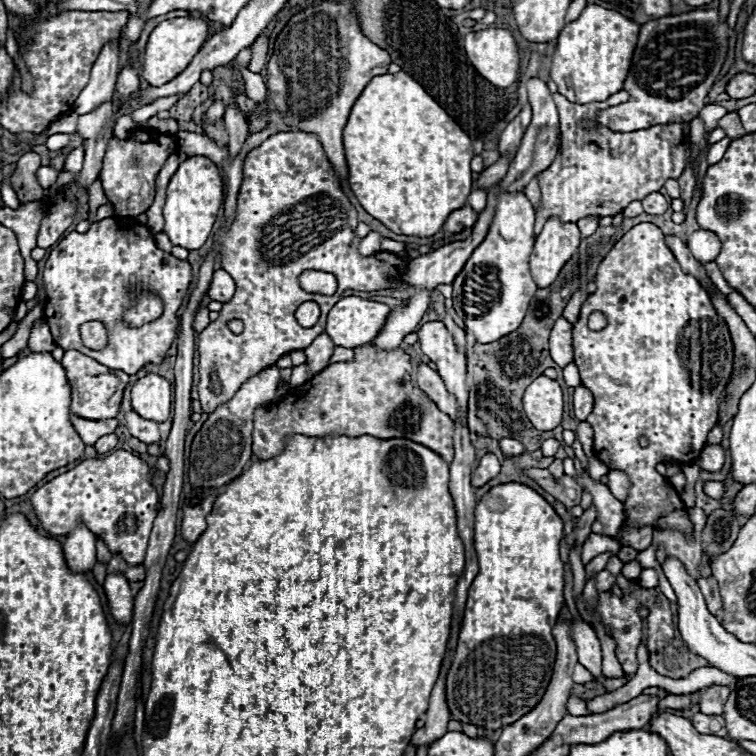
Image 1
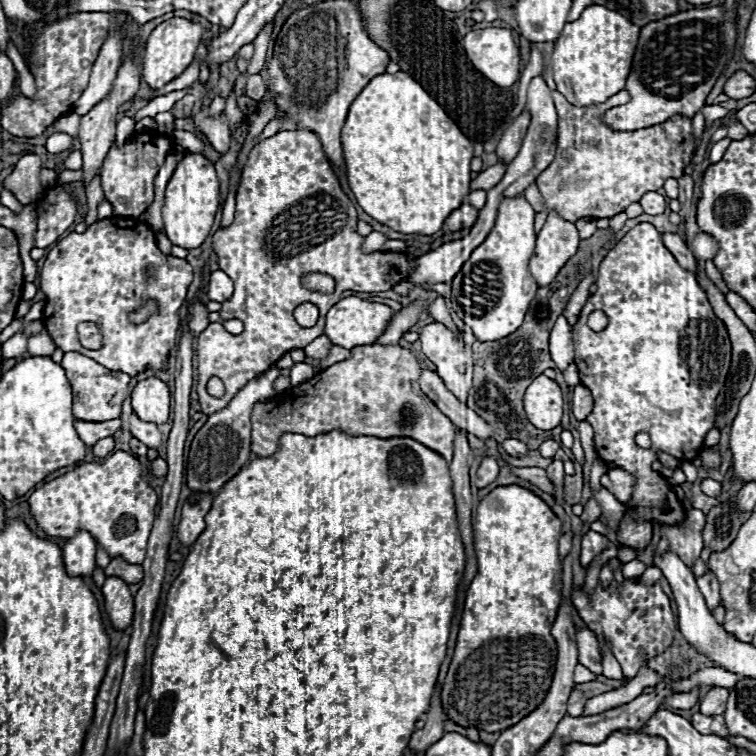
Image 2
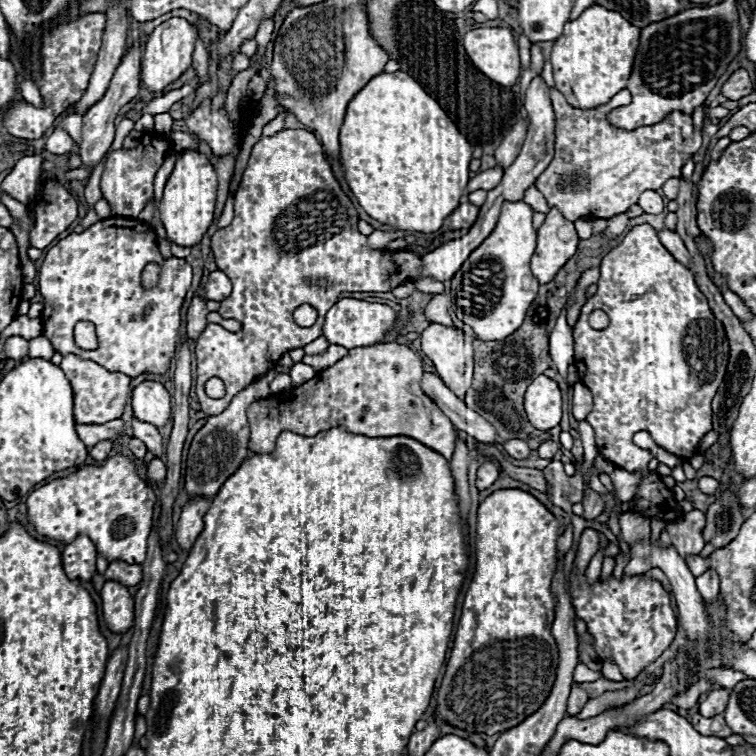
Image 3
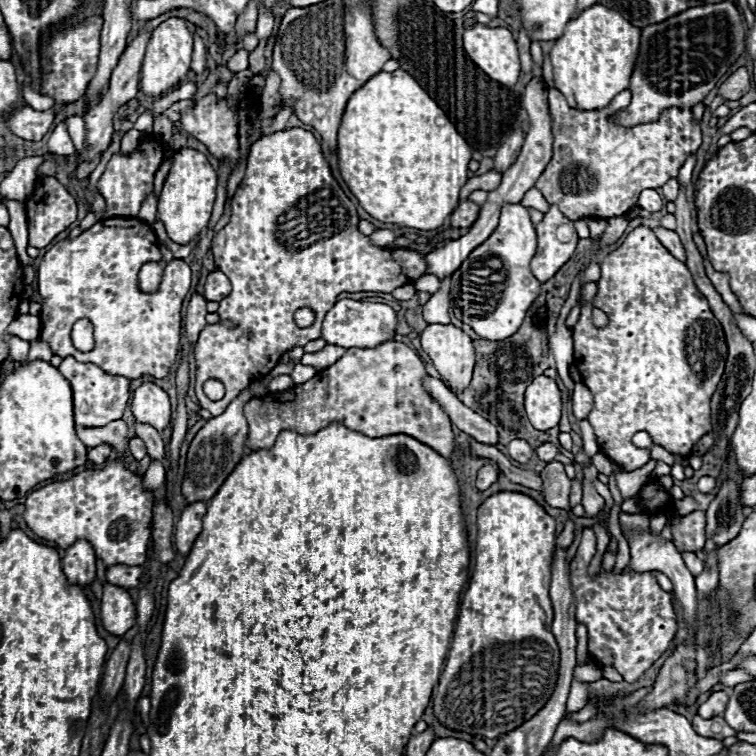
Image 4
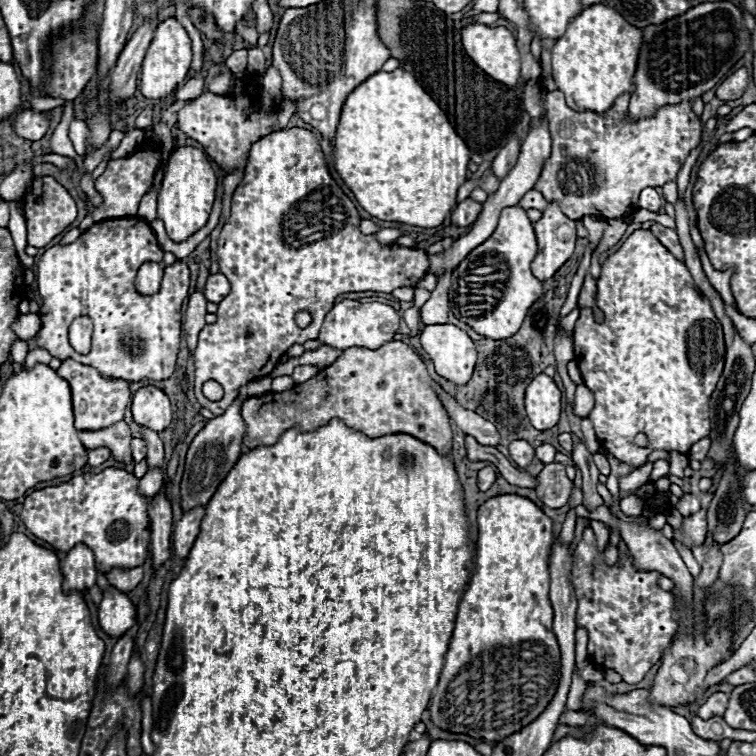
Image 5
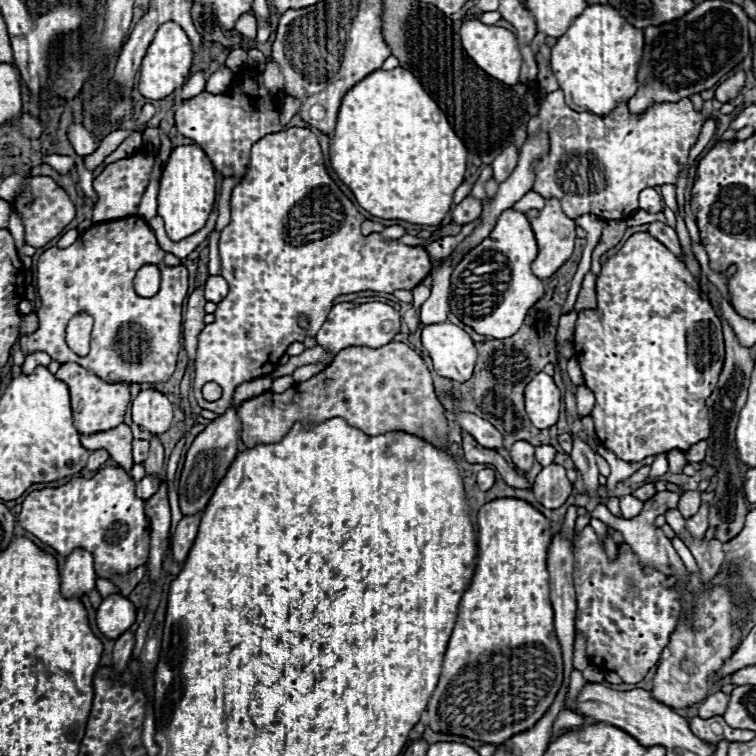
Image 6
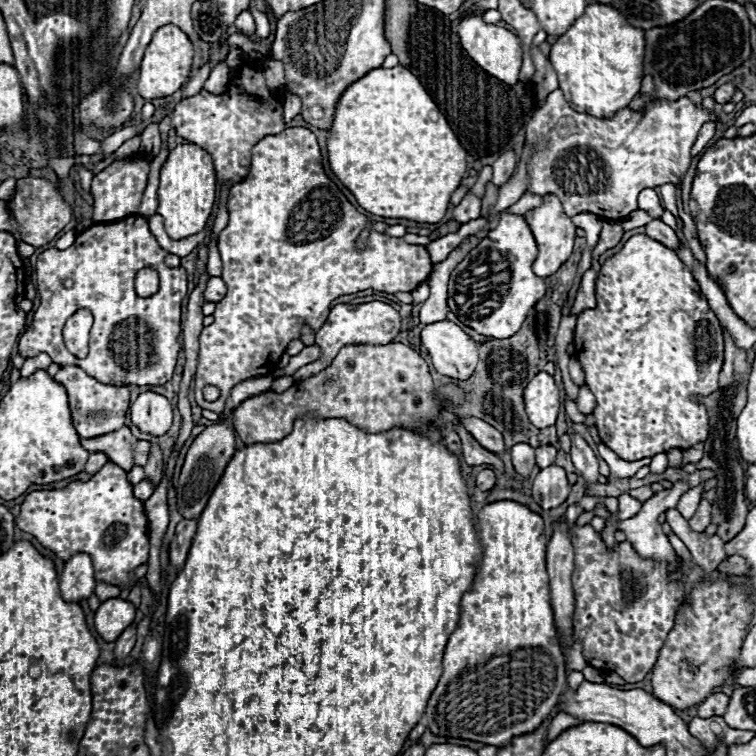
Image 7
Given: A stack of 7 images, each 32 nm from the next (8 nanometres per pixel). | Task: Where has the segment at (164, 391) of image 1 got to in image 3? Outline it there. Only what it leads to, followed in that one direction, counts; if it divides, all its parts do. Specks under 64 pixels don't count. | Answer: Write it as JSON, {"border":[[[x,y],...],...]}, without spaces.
{"border":[[[146,380],[132,392],[132,410],[140,422],[162,428],[170,420],[170,394],[162,384]]]}

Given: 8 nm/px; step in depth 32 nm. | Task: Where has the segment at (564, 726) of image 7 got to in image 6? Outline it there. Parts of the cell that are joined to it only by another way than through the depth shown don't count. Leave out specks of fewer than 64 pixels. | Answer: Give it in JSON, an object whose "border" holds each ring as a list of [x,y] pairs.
{"border":[[[562,710],[562,712],[556,716],[554,724],[552,724],[552,738],[556,738],[562,728],[576,728],[576,726],[582,726],[584,722],[586,722],[586,720],[584,720],[582,716],[576,716],[574,712]]]}

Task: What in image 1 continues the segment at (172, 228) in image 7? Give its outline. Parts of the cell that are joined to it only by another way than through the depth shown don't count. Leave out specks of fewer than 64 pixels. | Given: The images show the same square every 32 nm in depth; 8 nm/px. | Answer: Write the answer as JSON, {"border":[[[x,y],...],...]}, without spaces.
{"border":[[[190,156],[180,162],[176,174],[170,178],[166,190],[166,204],[164,204],[164,232],[168,234],[174,246],[182,246],[188,250],[198,250],[212,232],[216,214],[222,206],[222,178],[214,162],[204,156]]]}

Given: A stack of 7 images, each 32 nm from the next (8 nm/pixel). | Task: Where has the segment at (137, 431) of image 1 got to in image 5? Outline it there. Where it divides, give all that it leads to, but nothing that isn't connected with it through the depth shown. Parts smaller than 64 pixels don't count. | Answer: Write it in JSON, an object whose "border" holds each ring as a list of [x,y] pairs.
{"border":[[[140,428],[140,432],[144,434],[144,440],[148,442],[148,456],[146,456],[148,470],[160,468],[162,472],[166,472],[166,468],[162,468],[164,466],[164,446],[162,446],[160,436],[148,428]]]}

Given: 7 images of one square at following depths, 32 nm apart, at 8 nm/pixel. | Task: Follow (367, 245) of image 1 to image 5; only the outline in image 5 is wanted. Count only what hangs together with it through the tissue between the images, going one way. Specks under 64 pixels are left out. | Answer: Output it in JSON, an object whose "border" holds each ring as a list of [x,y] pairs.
{"border":[[[382,228],[380,232],[376,232],[376,238],[378,238],[378,242],[382,242],[382,244],[390,244],[390,242],[398,240],[402,234],[404,234],[404,232],[402,232],[400,228]]]}

